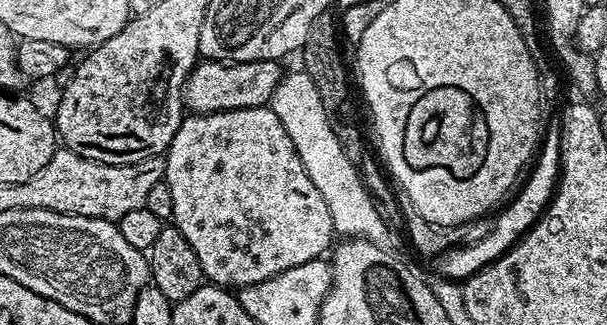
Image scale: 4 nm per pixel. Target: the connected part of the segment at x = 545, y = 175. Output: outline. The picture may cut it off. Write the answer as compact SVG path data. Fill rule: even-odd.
M552 131L542 141L542 150L533 164L533 171L527 179L522 191L516 199L507 207L487 233L481 235L474 243L464 247L460 251L460 259L452 259L448 263L447 276L451 280L460 281L466 279L480 269L491 264L501 252L512 247L520 236L523 236L540 219L544 210L548 207L559 180L560 171L560 134ZM544 149L544 151L543 151ZM539 161L539 162L538 162Z

